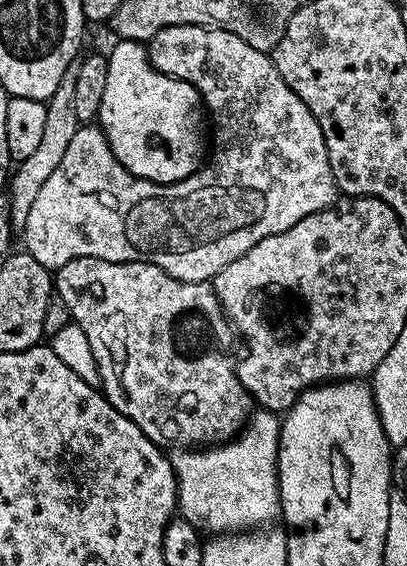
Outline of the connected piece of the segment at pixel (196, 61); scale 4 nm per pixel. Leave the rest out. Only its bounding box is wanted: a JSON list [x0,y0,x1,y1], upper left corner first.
[22,25,338,283]

